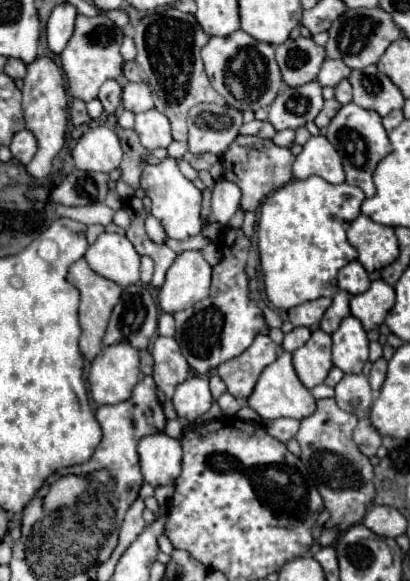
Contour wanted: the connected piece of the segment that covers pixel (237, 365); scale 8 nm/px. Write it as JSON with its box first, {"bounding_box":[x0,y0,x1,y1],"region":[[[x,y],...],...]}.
{"bounding_box":[218,333,278,399],"region":[[[260,333],[242,355],[224,361],[218,367],[218,375],[226,383],[228,393],[232,393],[236,399],[246,399],[252,393],[262,369],[276,357],[278,345],[266,333]]]}

